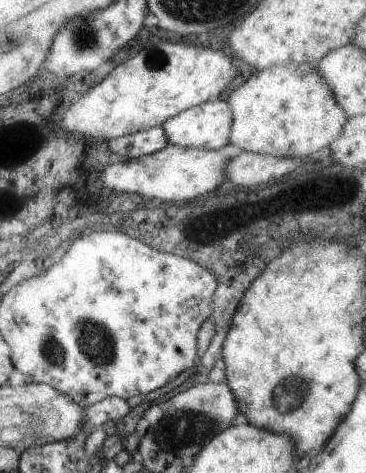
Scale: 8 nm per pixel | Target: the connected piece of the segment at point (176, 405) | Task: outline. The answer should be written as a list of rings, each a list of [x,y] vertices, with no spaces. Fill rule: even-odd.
[[[225,381],[192,385],[173,395],[163,406],[167,411],[158,421],[158,428],[152,429],[154,438],[161,451],[171,452],[178,457],[195,457],[198,451],[221,430],[231,426],[238,411],[232,391]]]

